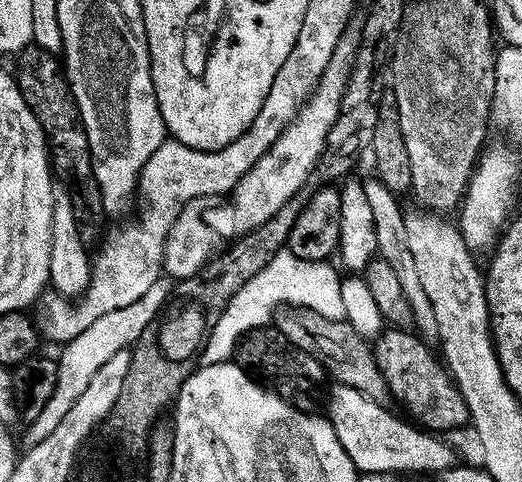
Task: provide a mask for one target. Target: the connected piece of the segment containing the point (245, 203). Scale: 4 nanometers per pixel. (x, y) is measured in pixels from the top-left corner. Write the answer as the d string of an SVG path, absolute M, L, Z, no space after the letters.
M356 22L348 24L337 43L336 50L333 51L332 58L329 59L328 66L325 67L320 82L305 106L298 111L293 122L281 132L280 138L257 160L256 165L237 183L229 196L203 212L202 220L212 231L228 237L228 240L238 239L258 229L295 194L303 191L306 180L322 156L328 131L339 116L339 108L360 40L361 25Z

